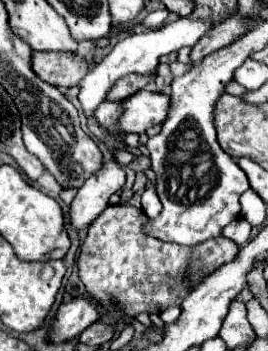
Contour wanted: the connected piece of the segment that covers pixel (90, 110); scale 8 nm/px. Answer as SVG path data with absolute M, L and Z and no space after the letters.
M178 18L174 22L164 24L160 30L148 30L148 32L138 32L132 34L124 40L120 40L112 52L96 66L92 66L88 70L88 74L82 78L80 82L80 106L86 118L94 116L94 110L100 106L100 102L104 102L108 90L112 88L112 84L126 76L126 74L140 74L140 76L156 76L156 68L158 68L158 60L170 52L176 52L184 46L196 46L196 42L214 26L214 22L204 22L204 20L194 20L194 18Z

